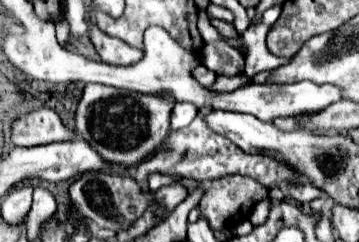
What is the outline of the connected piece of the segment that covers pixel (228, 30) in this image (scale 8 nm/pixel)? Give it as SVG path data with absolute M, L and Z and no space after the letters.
M210 19L210 23L218 29L218 33L224 37L224 39L240 39L240 33L234 29L234 25L226 23L226 21L220 21L220 19Z

